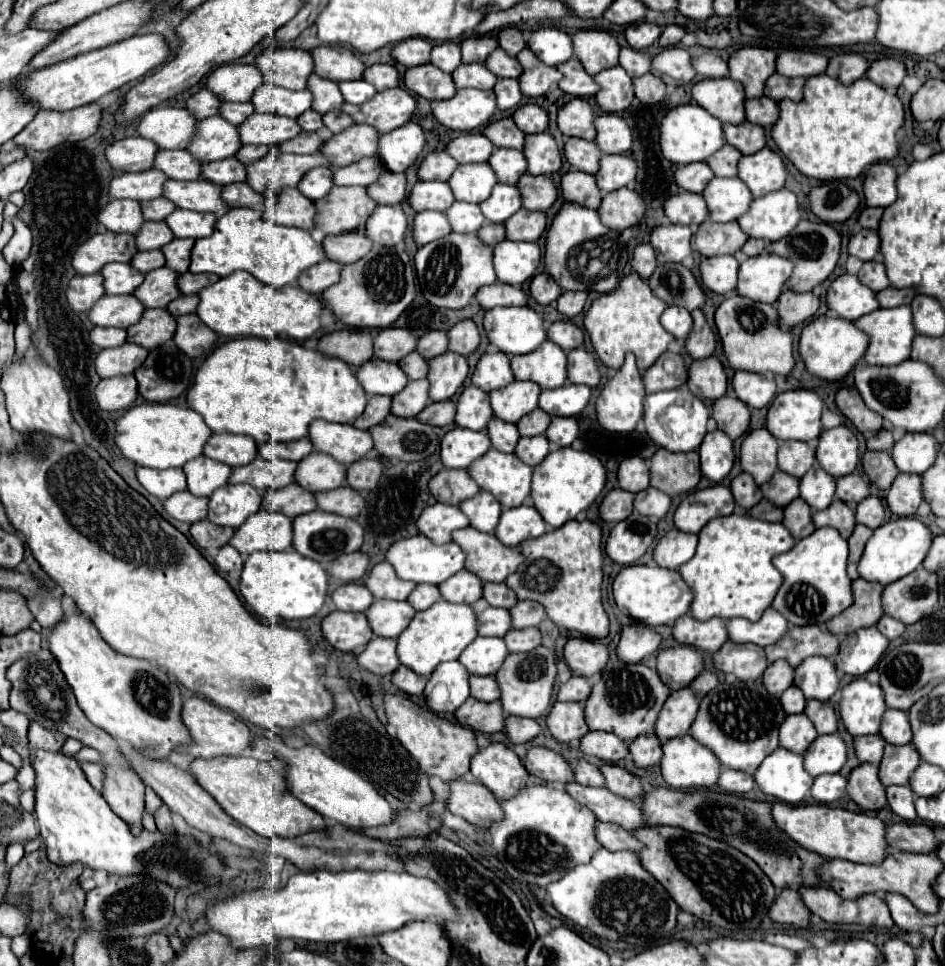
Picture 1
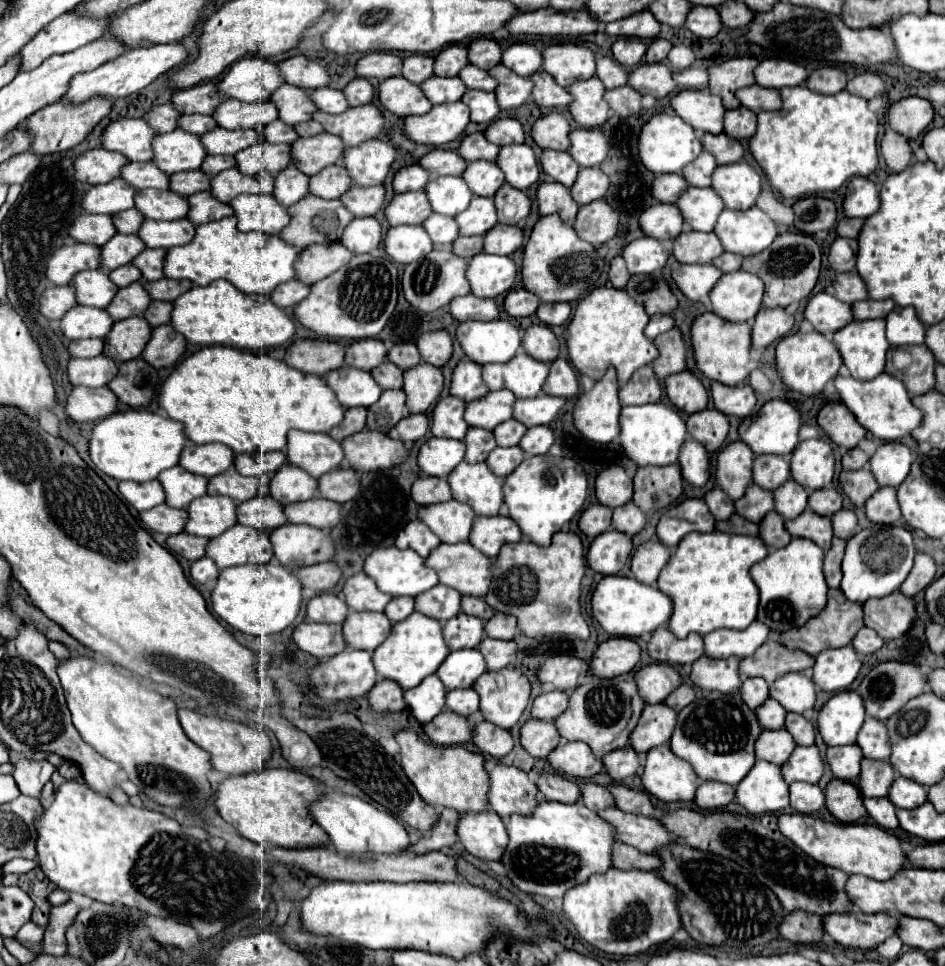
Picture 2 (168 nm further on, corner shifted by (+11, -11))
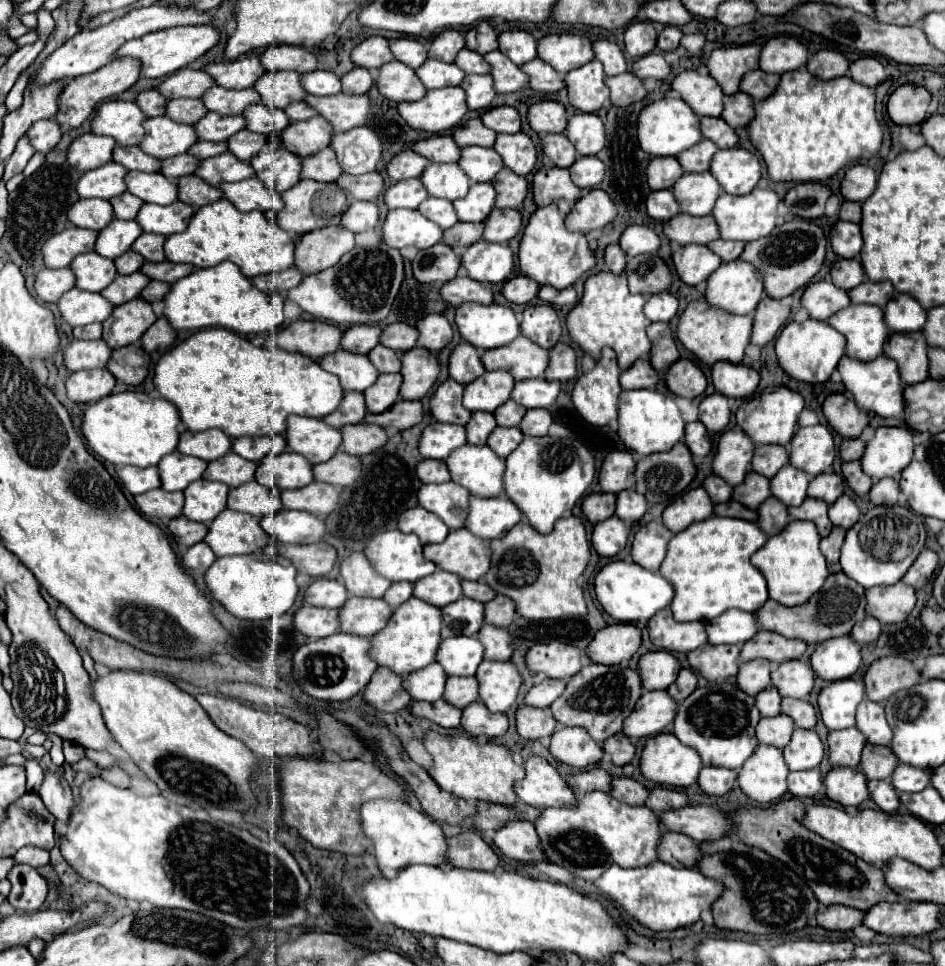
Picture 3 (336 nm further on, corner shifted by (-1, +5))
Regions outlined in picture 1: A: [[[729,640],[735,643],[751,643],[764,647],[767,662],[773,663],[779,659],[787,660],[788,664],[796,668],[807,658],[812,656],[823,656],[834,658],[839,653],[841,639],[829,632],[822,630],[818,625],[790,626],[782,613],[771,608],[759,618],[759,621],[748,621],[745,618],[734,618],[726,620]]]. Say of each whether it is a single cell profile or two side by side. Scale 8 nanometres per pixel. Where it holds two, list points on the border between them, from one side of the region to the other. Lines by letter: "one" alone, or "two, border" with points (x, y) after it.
A: two, border (789, 625), (778, 640), (764, 647)

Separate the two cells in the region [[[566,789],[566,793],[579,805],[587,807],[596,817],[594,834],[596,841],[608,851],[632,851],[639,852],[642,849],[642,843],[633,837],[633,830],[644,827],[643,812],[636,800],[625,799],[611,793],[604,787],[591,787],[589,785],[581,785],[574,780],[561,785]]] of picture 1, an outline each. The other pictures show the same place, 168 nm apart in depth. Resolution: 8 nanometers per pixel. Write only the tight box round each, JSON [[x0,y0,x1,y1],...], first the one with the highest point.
[[561,780,645,832],[594,820,642,852]]

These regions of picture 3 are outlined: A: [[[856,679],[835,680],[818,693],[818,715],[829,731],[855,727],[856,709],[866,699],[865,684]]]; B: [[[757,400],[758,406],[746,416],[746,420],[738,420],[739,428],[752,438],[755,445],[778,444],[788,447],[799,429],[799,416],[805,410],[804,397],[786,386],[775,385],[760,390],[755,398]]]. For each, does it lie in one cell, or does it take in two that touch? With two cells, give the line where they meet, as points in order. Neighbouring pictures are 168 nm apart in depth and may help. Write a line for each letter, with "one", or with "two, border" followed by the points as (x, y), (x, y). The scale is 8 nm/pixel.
A: one
B: one

